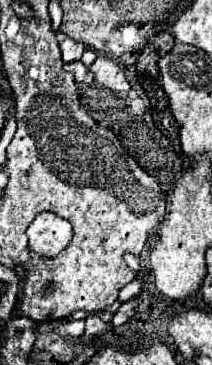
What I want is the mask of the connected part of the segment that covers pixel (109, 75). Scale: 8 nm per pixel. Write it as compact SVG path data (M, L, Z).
M98 55L96 61L90 65L90 71L94 73L94 79L98 85L114 91L114 93L124 93L130 91L130 83L126 81L124 71L120 69L120 65L106 57L106 55Z

